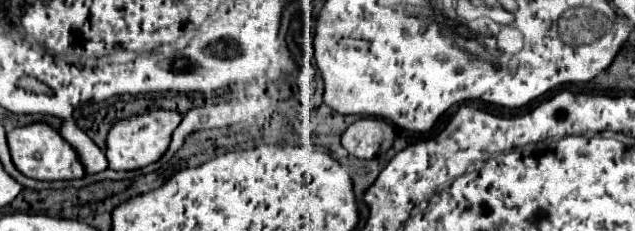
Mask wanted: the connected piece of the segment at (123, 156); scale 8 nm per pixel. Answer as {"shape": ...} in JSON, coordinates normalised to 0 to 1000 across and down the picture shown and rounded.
{"shape":[[[250,472],[250,481],[238,481],[238,489],[225,489],[225,498],[184,524],[169,576],[165,671],[169,671],[172,723],[181,740],[206,740],[206,732],[222,732],[228,714],[244,706],[266,636],[269,576],[285,532],[285,515],[288,498],[279,481]]]}

